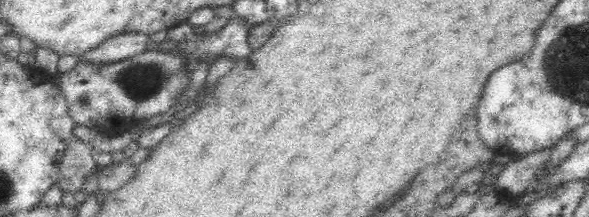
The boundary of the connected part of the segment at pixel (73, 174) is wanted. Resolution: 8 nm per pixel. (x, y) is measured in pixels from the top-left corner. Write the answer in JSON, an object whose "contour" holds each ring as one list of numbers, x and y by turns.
{"contour":[[76,139,68,145,68,150,59,164,56,188,62,194,76,194,83,191,87,176,96,171,95,154,88,145]]}

